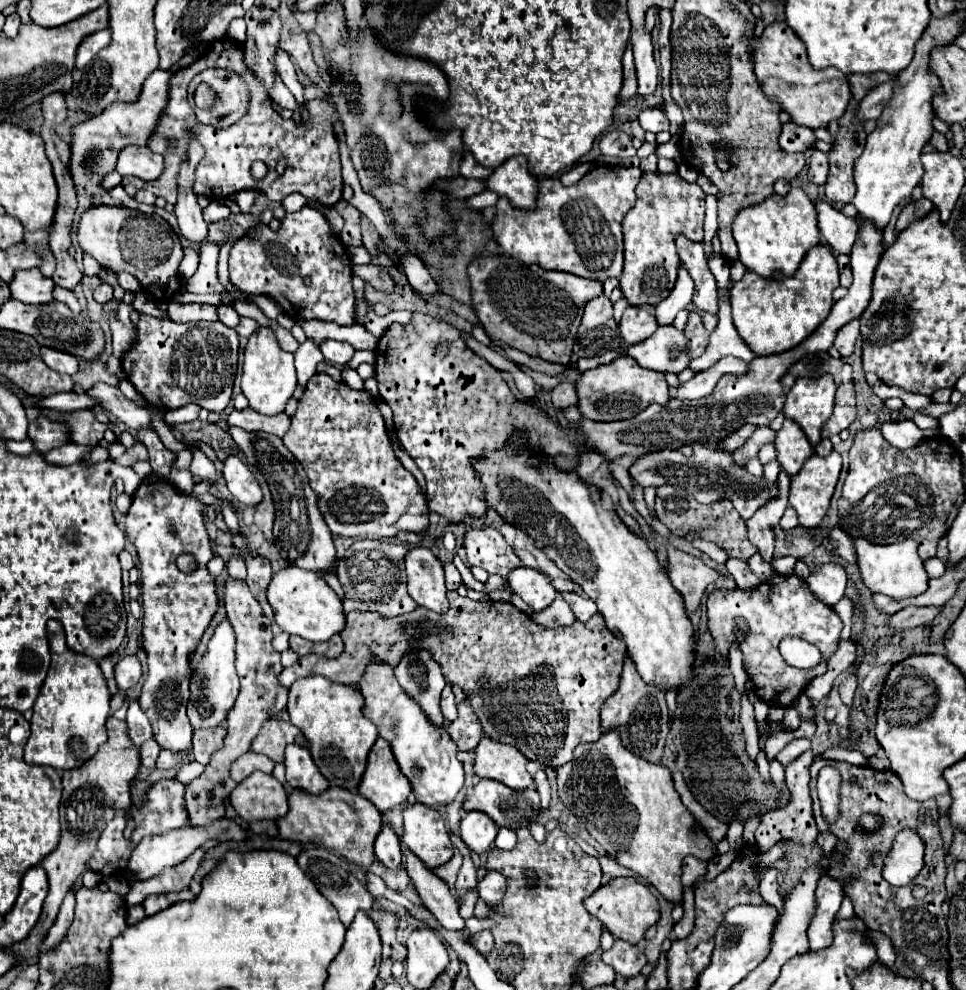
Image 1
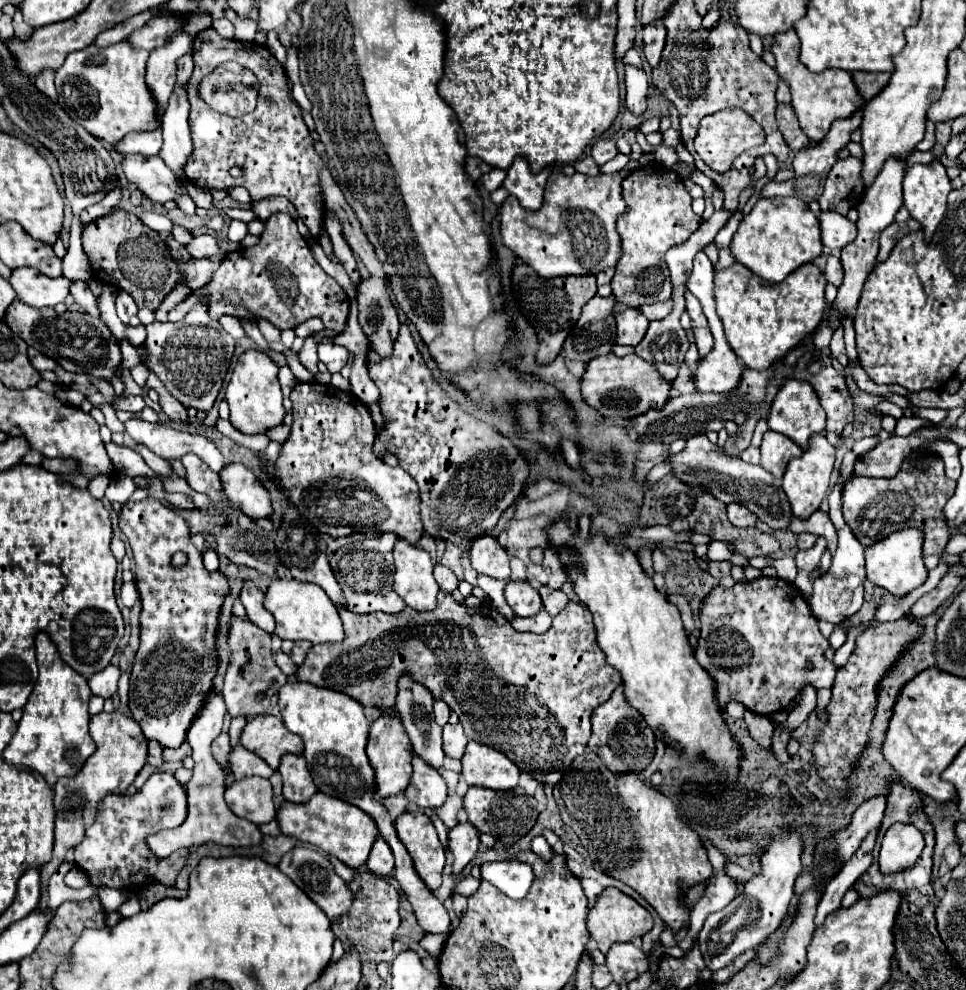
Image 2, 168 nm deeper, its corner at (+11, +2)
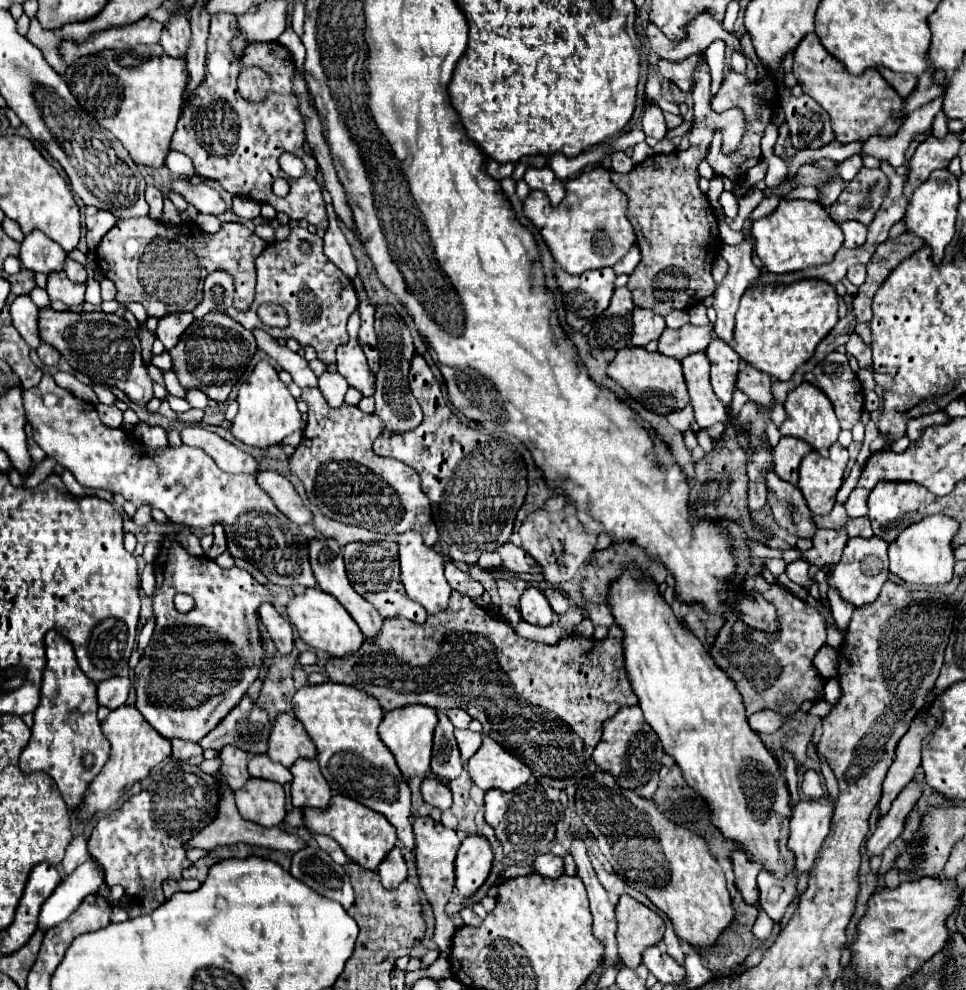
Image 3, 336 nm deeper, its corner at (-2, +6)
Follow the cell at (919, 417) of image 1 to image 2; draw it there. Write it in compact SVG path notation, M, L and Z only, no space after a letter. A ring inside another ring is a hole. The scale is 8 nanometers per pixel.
M884 401L878 404L874 409L876 413L880 415L891 415L895 419L899 419L903 416L903 410L889 401Z

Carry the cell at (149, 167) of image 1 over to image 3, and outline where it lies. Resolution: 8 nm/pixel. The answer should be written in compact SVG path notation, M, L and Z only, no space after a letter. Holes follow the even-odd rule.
M177 179L175 183L173 183L173 191L175 193L181 193L185 199L187 199L187 203L193 203L201 213L211 213L211 215L221 215L221 213L225 213L227 211L227 205L225 205L225 201L221 199L221 195L215 191L215 189L211 189L211 187L207 187L207 185L189 185L189 181L187 179Z

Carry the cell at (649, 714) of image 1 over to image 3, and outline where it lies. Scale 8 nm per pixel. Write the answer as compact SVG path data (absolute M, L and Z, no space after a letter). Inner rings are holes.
M633 707L633 709L621 709L621 713L603 723L603 737L595 747L591 759L601 771L613 775L619 787L639 789L659 773L663 755L665 753L661 749L657 733L645 723L641 709Z

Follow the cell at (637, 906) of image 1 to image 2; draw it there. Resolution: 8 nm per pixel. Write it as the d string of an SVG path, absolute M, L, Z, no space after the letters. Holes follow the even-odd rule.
M606 887L596 897L596 903L594 903L594 907L590 909L590 913L586 917L586 925L588 925L588 931L590 931L592 939L596 941L596 947L602 953L606 953L612 943L634 941L636 937L646 935L652 929L652 915L648 913L648 909L644 909L640 903L636 903L630 895L622 893L616 887Z

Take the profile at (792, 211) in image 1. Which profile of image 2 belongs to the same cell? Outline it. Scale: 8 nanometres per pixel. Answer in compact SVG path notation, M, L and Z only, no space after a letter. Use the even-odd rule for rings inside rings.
M796 197L758 199L752 211L740 221L730 245L732 257L748 267L754 275L778 283L784 281L800 265L814 261L824 247L820 245L820 225L812 209Z

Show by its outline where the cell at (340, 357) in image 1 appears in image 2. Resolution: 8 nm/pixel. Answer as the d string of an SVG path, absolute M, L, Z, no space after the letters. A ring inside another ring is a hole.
M320 343L318 345L318 357L328 367L330 373L338 373L348 361L348 349L342 345L336 345L336 343L332 343L332 345Z

